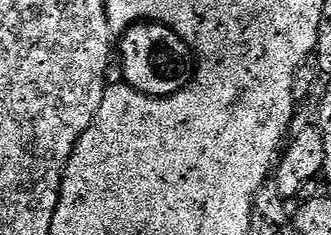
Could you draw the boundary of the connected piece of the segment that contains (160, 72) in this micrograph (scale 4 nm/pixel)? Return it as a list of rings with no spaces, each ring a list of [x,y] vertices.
[[[166,22],[135,23],[117,43],[117,63],[123,66],[122,82],[139,91],[142,95],[152,95],[155,99],[168,99],[179,91],[184,91],[195,74],[197,66],[188,40],[178,35]]]

